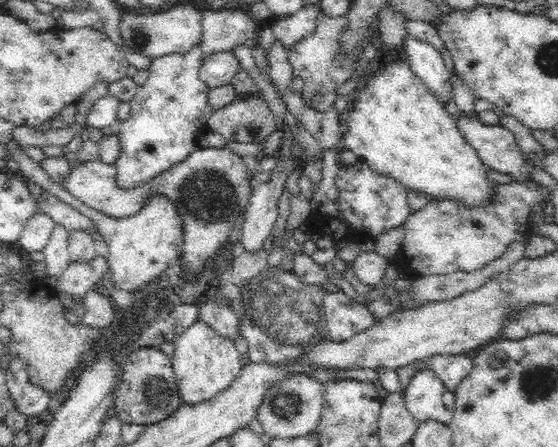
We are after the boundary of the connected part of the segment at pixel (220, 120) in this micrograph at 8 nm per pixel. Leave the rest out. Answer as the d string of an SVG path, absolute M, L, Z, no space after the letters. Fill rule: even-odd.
M262 98L238 99L218 111L207 121L211 131L217 131L226 142L262 143L277 128L277 117Z

